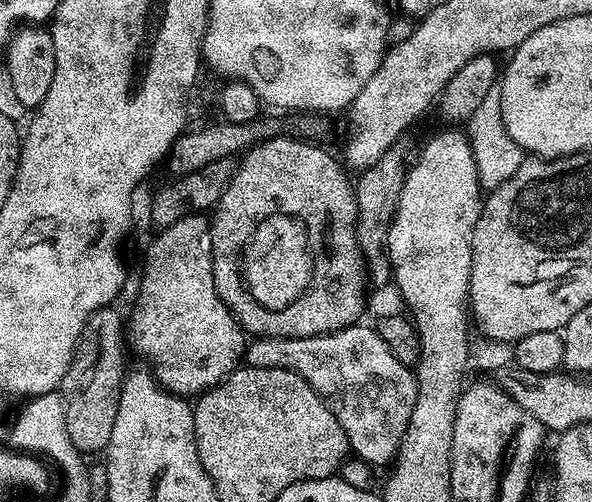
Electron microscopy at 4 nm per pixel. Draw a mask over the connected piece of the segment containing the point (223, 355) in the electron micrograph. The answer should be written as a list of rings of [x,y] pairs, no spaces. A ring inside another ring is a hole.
[[[187,216],[155,234],[144,256],[139,305],[132,320],[130,316],[130,340],[152,362],[151,371],[164,388],[176,396],[196,398],[241,367],[246,333],[214,284],[209,217]]]

